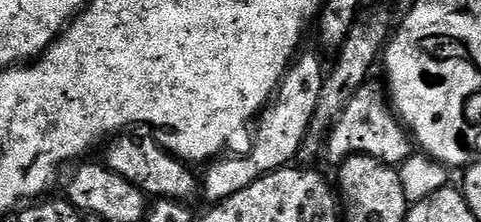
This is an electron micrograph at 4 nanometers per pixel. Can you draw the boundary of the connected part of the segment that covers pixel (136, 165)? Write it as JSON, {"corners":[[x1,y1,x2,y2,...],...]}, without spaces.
{"corners":[[135,126,119,132,109,141,108,147,104,157,106,167,120,174,120,178,128,178,128,182,135,184,147,197,176,200,190,206,200,196,199,173,197,176,187,161,178,159,164,148,161,139,149,127]]}

